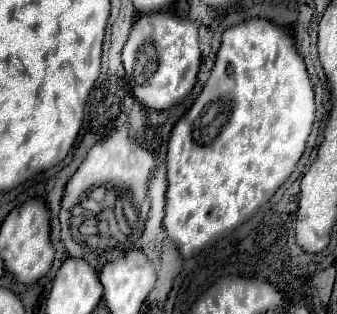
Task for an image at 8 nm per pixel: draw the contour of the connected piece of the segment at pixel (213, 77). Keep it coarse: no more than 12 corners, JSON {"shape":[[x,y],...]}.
{"shape":[[286,28],[222,34],[168,140],[182,256],[244,224],[314,126]]}

